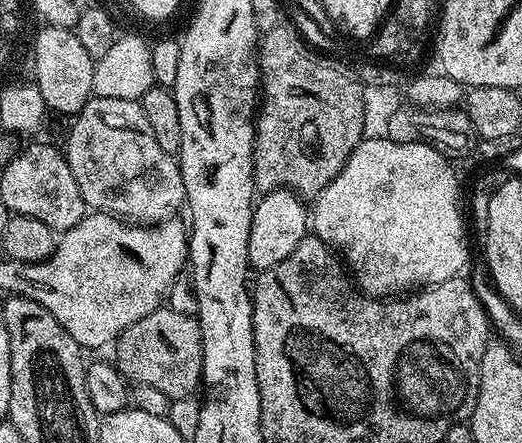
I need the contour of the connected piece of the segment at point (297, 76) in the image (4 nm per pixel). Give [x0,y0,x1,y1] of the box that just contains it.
[253,21,364,197]

